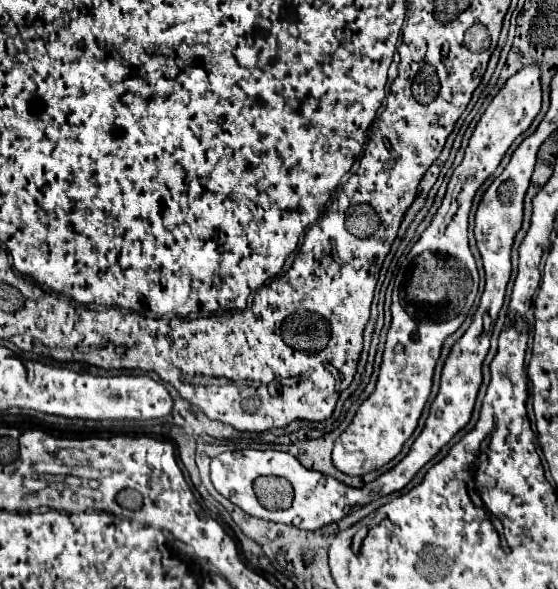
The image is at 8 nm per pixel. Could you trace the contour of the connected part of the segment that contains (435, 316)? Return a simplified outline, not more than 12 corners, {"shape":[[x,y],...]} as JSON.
{"shape":[[506,81],[402,261],[378,383],[334,443],[342,473],[402,451],[442,343],[478,293],[474,193],[540,113]]}

